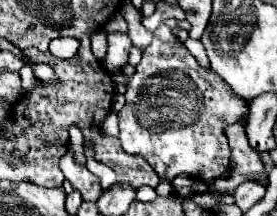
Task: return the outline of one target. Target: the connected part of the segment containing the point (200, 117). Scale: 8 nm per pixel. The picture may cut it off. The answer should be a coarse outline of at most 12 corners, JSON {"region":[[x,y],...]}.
{"region":[[169,26],[143,50],[121,148],[161,180],[227,174],[249,104]]}

